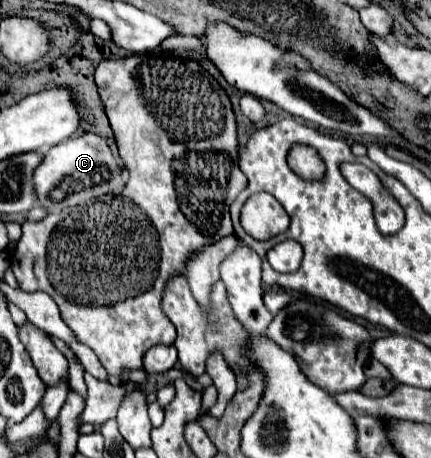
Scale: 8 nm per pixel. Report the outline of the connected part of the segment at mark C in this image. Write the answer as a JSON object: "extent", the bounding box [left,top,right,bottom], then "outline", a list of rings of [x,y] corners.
{"extent":[34,133,122,213],"outline":[[[86,133],[48,149],[42,163],[34,169],[34,193],[38,205],[48,213],[64,211],[64,207],[74,207],[86,199],[110,193],[120,183],[120,175],[122,167],[112,157],[106,141],[102,141],[98,135]]]}

